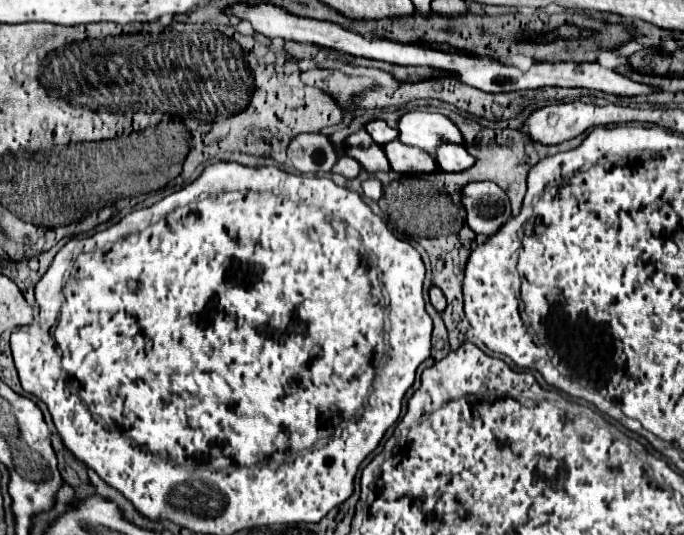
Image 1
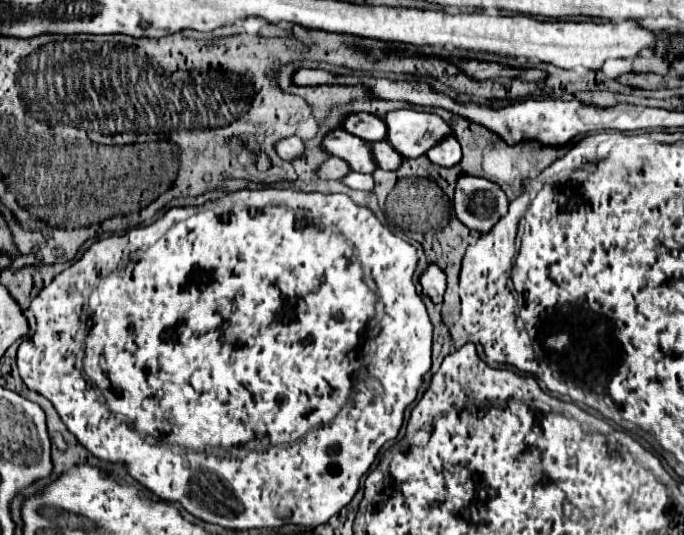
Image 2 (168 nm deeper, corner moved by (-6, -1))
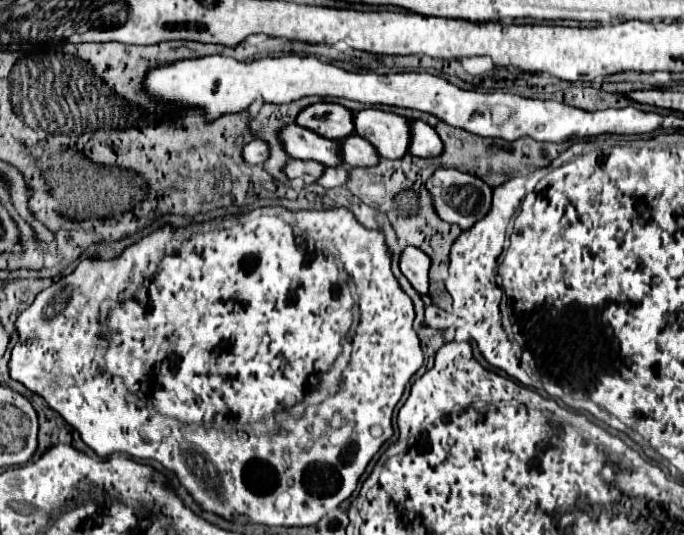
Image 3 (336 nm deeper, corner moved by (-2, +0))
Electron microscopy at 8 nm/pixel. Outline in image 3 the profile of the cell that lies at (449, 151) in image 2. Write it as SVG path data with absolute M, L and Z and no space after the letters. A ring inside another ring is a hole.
M422 120L412 122L412 142L408 148L412 156L434 158L434 156L440 156L442 150L444 150L444 144L428 122L422 122Z

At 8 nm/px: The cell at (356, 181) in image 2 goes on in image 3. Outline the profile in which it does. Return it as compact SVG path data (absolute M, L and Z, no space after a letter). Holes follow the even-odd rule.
M350 166L326 168L322 178L318 180L318 184L322 184L324 188L336 188L336 186L344 186L346 178L350 178Z

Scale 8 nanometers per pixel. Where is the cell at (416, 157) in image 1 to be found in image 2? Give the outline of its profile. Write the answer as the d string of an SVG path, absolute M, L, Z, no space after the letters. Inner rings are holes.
M374 141L374 143L370 143L370 151L372 151L372 159L376 161L376 165L380 169L394 171L402 163L402 157L386 141Z

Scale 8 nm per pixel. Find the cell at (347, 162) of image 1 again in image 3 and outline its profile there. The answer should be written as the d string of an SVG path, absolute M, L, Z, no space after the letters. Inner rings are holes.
M290 160L284 166L284 172L288 178L302 178L306 184L314 184L322 176L324 168L326 166L322 166L320 162L314 162L314 160Z

